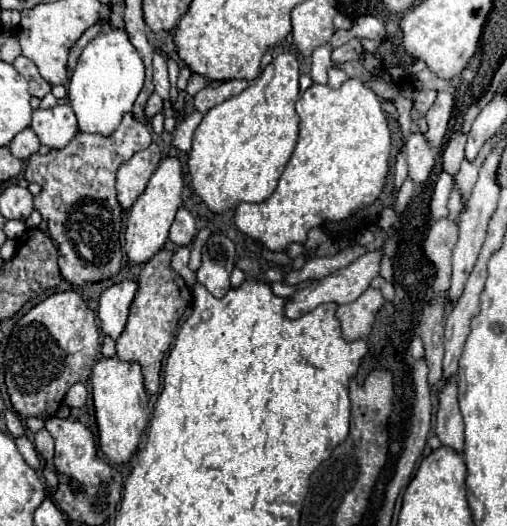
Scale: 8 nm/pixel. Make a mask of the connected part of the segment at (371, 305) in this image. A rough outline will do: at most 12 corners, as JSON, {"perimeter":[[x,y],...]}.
{"perimeter":[[367,288],[355,302],[339,306],[343,338],[367,336],[381,292]]}

